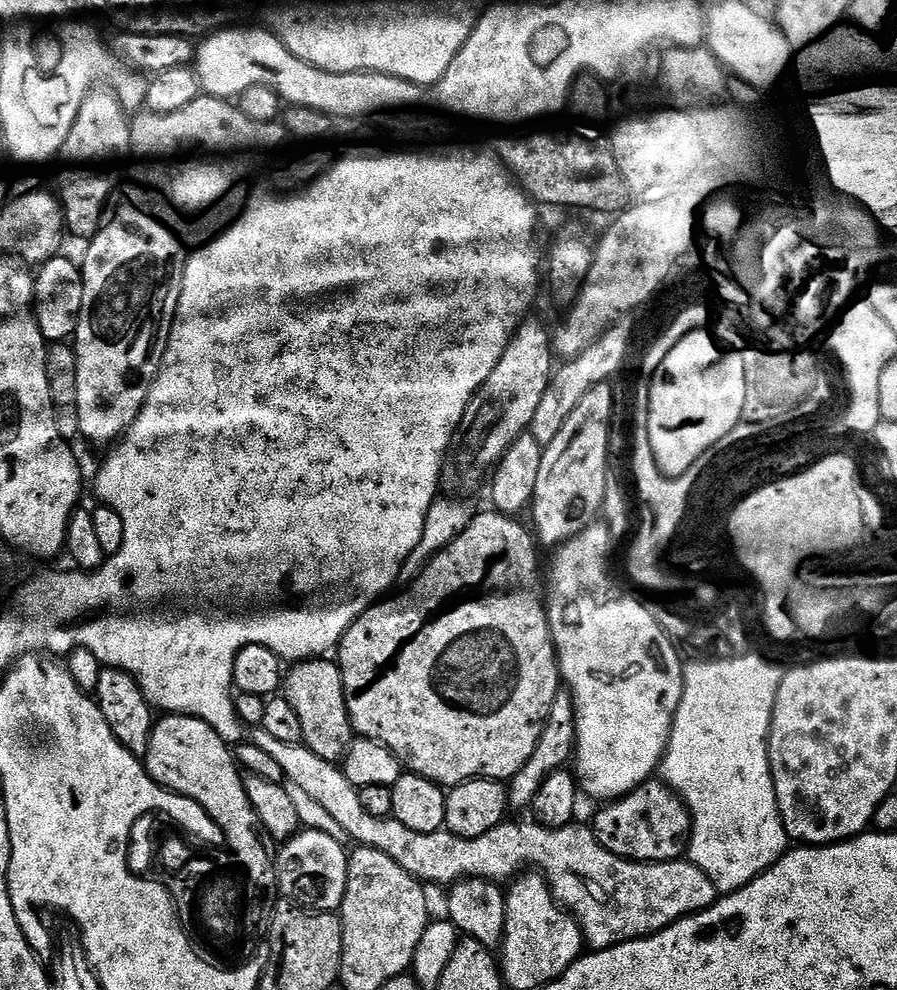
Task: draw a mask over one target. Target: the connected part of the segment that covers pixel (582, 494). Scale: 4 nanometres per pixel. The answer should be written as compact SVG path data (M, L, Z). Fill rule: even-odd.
M605 382L594 386L574 407L572 418L566 419L558 436L544 448L542 470L538 470L538 486L534 486L530 505L532 520L536 523L534 536L541 545L566 544L597 523L596 515L608 492L603 459L605 416L614 405L614 391L610 384Z

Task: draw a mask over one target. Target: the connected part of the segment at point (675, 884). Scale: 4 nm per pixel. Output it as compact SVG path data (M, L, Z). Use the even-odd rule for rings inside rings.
M263 730L253 731L251 735L251 743L266 750L266 754L270 754L270 758L274 758L278 766L282 766L287 783L297 793L298 791L305 792L346 835L356 839L357 845L373 848L394 858L394 862L398 862L402 870L406 870L421 882L427 882L429 885L430 883L444 884L443 886L451 886L458 880L469 878L504 882L502 880L511 881L521 871L519 868L523 864L537 864L538 867L544 868L540 870L552 890L552 896L565 912L575 916L576 925L580 927L580 932L584 935L584 943L589 949L613 948L631 940L642 940L645 936L653 936L655 932L669 928L671 924L684 919L685 916L691 916L712 907L718 899L716 887L697 864L684 858L663 862L623 860L621 856L616 856L602 847L587 823L573 822L561 828L551 829L541 828L535 822L529 822L529 824L505 822L494 826L494 830L486 830L482 838L462 838L447 830L418 834L414 830L406 830L406 826L402 826L395 818L386 820L370 818L370 814L362 810L358 789L349 783L343 771L333 761L318 758L318 754L314 754L303 746L286 746L282 742L277 742L275 738L270 738L270 734L266 734Z

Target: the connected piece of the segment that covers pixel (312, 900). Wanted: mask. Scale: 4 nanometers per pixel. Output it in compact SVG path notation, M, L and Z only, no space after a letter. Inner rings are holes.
M301 830L287 841L278 852L277 887L287 901L313 914L339 913L340 903L346 894L349 853L332 836L324 832Z

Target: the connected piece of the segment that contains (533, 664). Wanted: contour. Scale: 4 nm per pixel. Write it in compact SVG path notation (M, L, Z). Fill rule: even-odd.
M491 514L492 516L480 516L477 515L468 529L464 531L460 537L454 542L450 542L450 546L446 546L441 550L437 556L434 557L423 572L407 585L403 589L404 593L401 596L396 596L393 600L389 598L381 599L379 602L372 605L371 608L367 608L361 616L356 617L355 622L349 626L346 630L346 634L341 638L338 645L338 663L340 665L340 674L342 676L342 682L344 683L344 698L346 700L346 706L348 707L348 717L352 720L352 731L357 737L365 740L377 740L379 744L386 747L395 754L400 760L401 765L411 775L421 776L426 778L430 782L439 784L445 789L451 790L456 787L457 784L464 784L468 780L499 780L501 782L507 782L511 780L514 774L518 774L518 770L522 770L522 766L526 766L526 762L530 762L530 754L534 754L534 750L538 746L538 738L542 734L544 729L544 722L552 714L552 704L558 699L559 688L562 688L562 677L560 675L560 665L556 663L556 657L554 655L554 645L552 642L552 632L548 628L548 610L545 601L542 599L542 572L536 569L536 548L534 543L534 536L531 531L528 532L519 524L519 519L505 516L503 514Z

